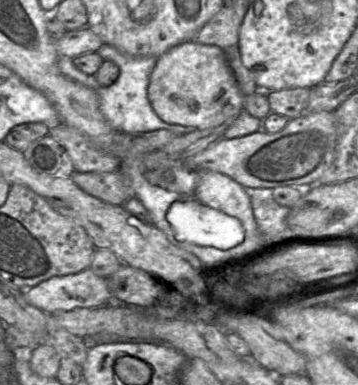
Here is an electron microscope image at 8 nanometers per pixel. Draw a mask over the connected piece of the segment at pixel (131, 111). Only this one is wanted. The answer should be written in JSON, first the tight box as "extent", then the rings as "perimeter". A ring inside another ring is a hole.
{"extent":[58,44,195,135],"perimeter":[[[103,44],[96,52],[103,58],[103,60],[114,62],[120,69],[117,80],[109,86],[101,86],[95,75],[88,75],[80,71],[75,66],[72,58],[60,56],[58,67],[61,73],[66,77],[81,83],[96,92],[101,112],[115,131],[138,135],[165,129],[177,135],[183,135],[195,130],[181,125],[168,124],[162,121],[154,112],[148,99],[147,88],[149,77],[154,69],[157,57],[131,56],[109,44]]]}

